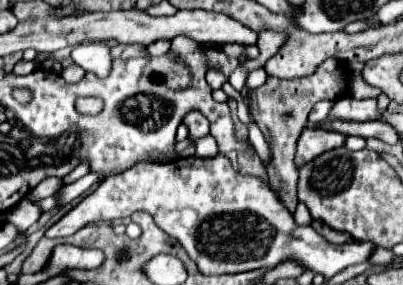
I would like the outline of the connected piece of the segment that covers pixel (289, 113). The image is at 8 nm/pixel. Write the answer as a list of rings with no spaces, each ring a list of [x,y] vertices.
[[[327,59],[327,63],[323,63],[323,67],[319,67],[319,71],[315,71],[315,75],[303,77],[303,79],[291,79],[291,81],[269,77],[263,87],[249,91],[251,117],[255,119],[257,127],[263,131],[263,135],[269,141],[269,147],[273,151],[273,163],[269,165],[269,171],[267,171],[271,185],[275,191],[281,193],[281,199],[291,213],[297,207],[297,201],[295,201],[297,167],[293,161],[297,139],[299,139],[303,127],[307,125],[307,117],[309,117],[313,105],[323,99],[337,99],[339,95],[345,95],[347,87],[349,87],[349,75],[345,73],[345,67],[337,59]]]

